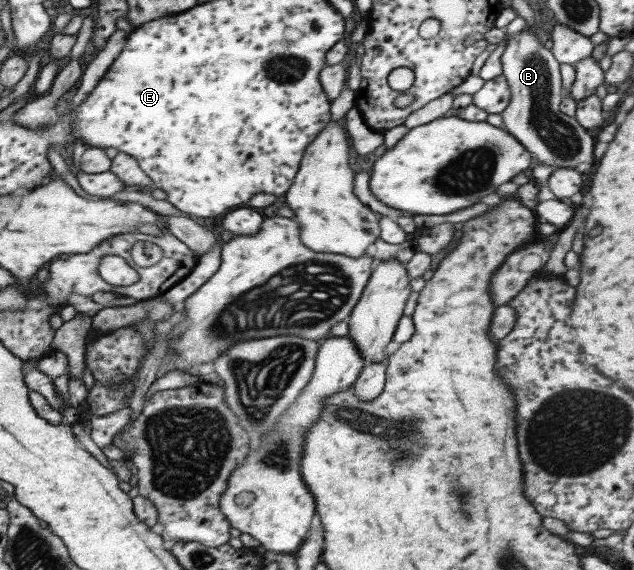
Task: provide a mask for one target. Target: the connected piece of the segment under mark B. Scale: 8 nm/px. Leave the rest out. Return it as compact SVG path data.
M532 27L511 34L499 58L501 74L507 80L511 93L507 107L499 113L505 130L524 146L534 163L553 169L588 163L594 141L575 118L559 111L562 99L559 63L552 52L540 43Z

